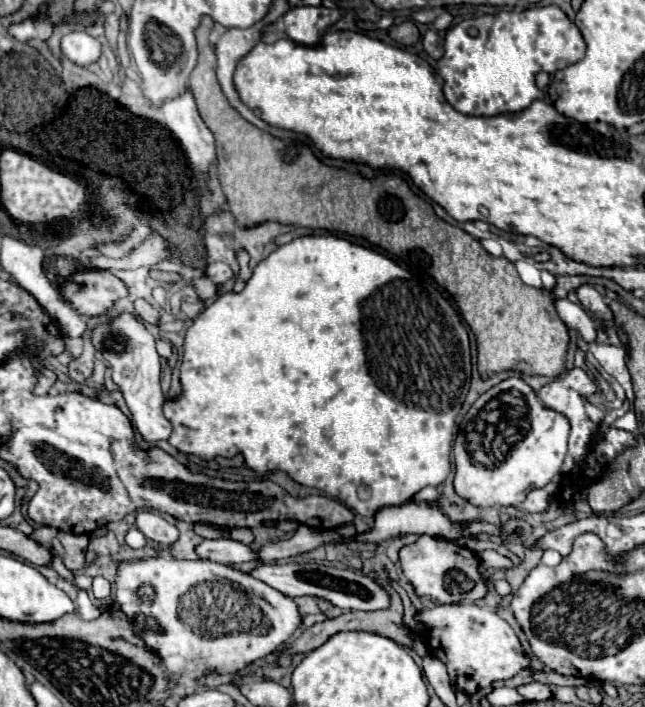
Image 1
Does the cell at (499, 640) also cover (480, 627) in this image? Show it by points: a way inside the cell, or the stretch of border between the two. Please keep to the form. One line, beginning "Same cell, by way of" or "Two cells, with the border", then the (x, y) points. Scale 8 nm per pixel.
Same cell, by way of (489, 636)

